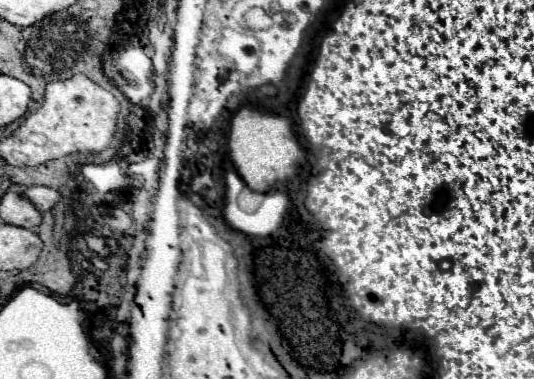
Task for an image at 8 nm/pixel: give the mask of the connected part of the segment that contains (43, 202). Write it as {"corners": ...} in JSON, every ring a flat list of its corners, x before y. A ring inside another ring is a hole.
{"corners":[[31,186,31,188,25,188,25,196,37,206,37,210,41,212,47,212,51,210,59,200,61,200,61,194,55,190,55,188,47,188,47,186]]}

